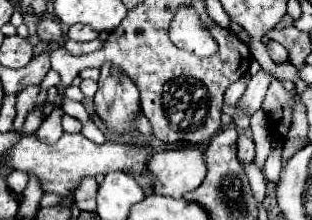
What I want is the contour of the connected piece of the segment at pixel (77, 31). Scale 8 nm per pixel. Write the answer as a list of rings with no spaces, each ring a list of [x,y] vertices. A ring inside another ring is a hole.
[[[73,25],[69,29],[69,39],[75,39],[75,41],[93,41],[97,37],[99,33],[91,25]]]

